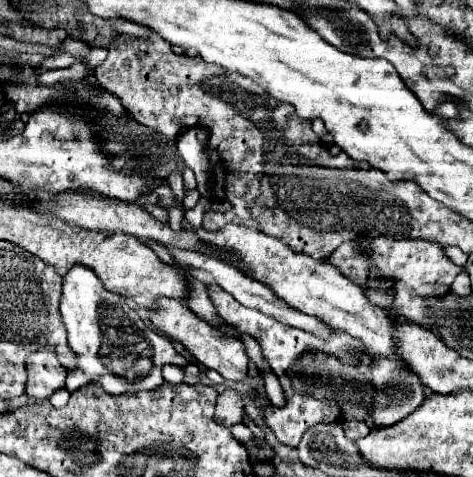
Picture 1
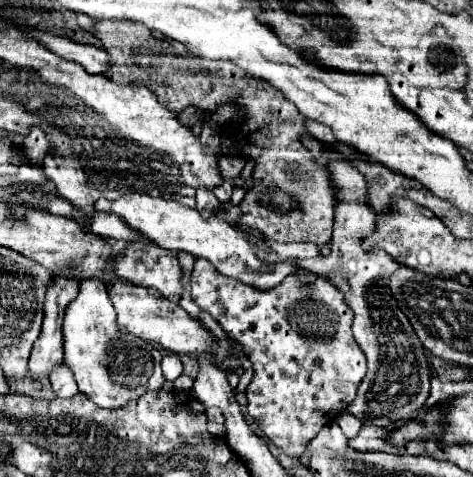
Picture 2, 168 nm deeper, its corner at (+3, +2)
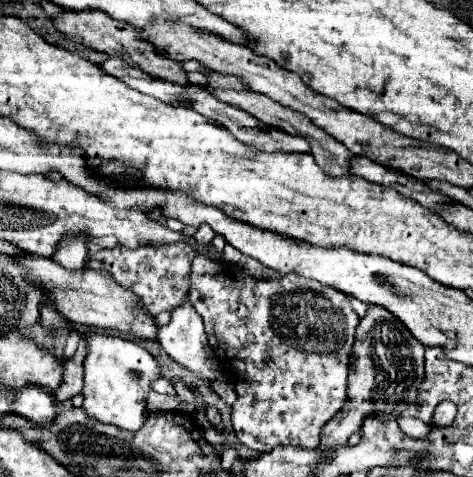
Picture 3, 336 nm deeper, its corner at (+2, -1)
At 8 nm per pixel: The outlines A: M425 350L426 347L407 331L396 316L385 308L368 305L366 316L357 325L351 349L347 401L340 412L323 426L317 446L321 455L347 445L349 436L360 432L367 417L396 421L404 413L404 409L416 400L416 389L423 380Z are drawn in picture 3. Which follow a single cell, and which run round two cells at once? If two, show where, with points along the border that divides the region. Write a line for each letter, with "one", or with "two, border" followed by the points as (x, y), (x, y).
A: one

